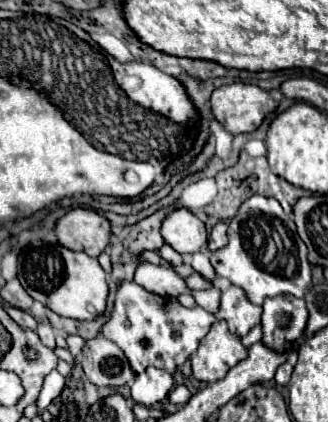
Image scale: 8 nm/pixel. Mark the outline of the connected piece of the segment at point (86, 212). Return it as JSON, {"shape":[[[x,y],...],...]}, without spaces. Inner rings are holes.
{"shape":[[[73,208],[55,224],[57,242],[97,258],[109,242],[109,220],[91,208]]]}

